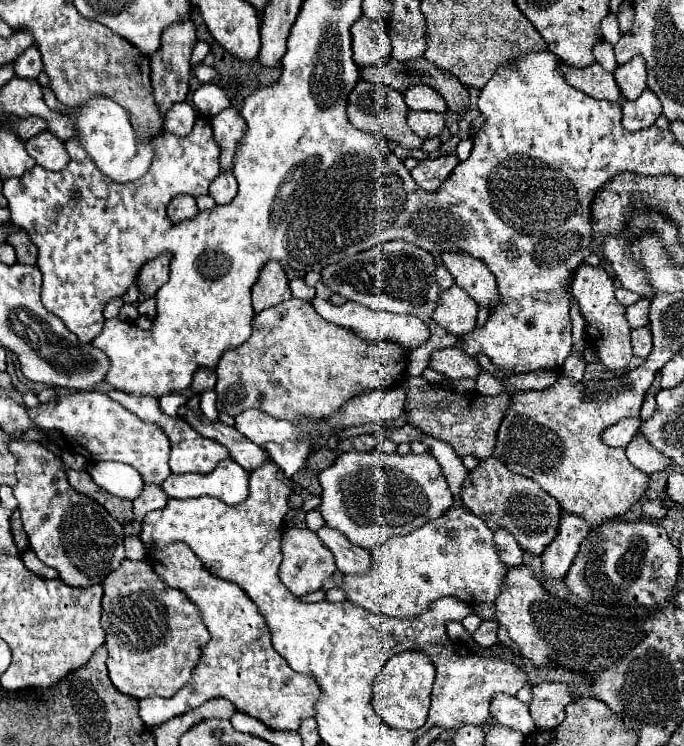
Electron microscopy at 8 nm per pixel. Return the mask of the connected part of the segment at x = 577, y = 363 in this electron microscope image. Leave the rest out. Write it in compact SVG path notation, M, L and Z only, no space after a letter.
M571 354L563 364L563 374L569 376L573 382L579 382L583 378L583 372L585 372L585 360Z

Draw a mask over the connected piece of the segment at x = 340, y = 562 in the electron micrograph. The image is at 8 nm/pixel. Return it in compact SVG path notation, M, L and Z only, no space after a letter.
M321 526L317 530L317 536L333 552L333 556L337 560L337 570L341 574L363 576L365 572L371 572L373 554L369 550L363 550L355 544L349 544L349 540L345 540L345 536L341 536L339 532L333 532L333 528Z

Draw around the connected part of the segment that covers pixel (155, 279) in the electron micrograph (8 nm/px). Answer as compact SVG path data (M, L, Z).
M161 254L161 256L153 258L147 266L143 266L139 280L137 280L137 288L139 288L141 296L153 298L157 294L157 290L165 284L165 280L169 280L169 274L167 274L169 262L171 262L171 256Z

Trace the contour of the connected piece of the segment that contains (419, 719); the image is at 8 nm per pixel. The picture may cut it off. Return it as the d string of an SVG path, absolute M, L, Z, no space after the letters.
M407 650L385 662L373 684L373 706L383 722L399 730L417 730L427 722L431 706L431 686L435 678L435 666L423 652Z

